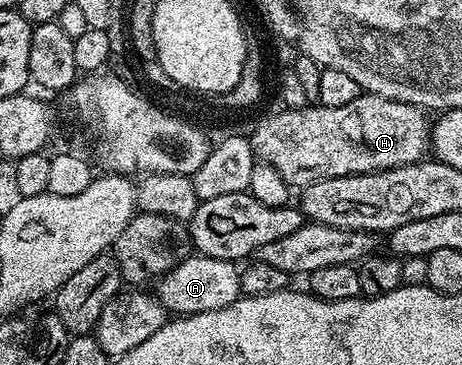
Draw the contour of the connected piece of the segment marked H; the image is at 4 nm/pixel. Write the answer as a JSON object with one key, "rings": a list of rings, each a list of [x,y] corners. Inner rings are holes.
{"rings":[[[363,92],[340,108],[310,104],[300,110],[278,111],[254,128],[251,141],[254,155],[271,164],[290,188],[304,188],[324,178],[415,164],[426,157],[431,146],[431,122],[425,119],[426,111],[378,94]]]}

